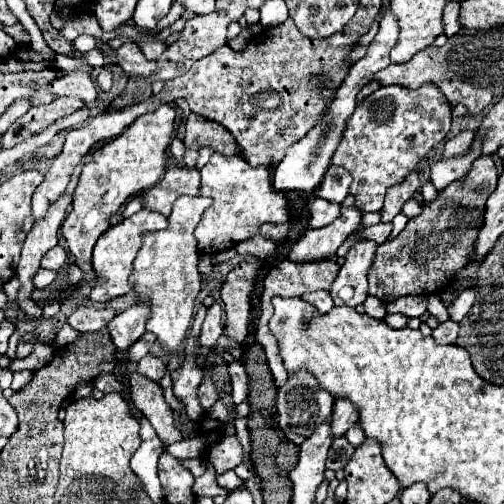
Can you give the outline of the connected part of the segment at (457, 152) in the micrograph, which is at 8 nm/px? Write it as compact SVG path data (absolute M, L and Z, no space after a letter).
M461 132L461 134L457 134L455 138L449 140L449 144L445 142L445 148L443 148L443 160L463 156L463 154L469 150L469 144L471 144L471 132Z

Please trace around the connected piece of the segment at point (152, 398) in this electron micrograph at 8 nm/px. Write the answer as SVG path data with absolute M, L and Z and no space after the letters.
M127 364L126 373L131 383L131 400L137 410L141 410L147 420L153 424L157 436L163 440L163 444L171 444L181 440L181 432L173 426L173 410L165 402L163 388L137 374L137 364Z

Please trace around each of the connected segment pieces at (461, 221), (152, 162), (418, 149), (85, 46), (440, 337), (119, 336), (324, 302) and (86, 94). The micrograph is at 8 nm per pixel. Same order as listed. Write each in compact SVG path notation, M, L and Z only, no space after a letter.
M481 156L473 162L467 176L439 190L437 198L431 204L423 204L421 214L411 218L397 238L379 244L373 266L367 274L369 294L381 300L393 300L405 294L429 296L447 288L455 274L473 258L477 234L485 220L485 202L495 186L495 162L491 156Z
M161 104L155 112L139 116L125 132L91 152L91 160L83 164L79 186L73 198L73 210L63 222L63 236L69 244L69 252L75 256L75 264L85 272L85 280L93 280L91 252L97 238L111 226L111 216L121 210L127 198L151 188L161 176L167 164L167 148L173 138L175 110L169 104Z
M423 84L417 90L403 86L381 86L377 92L367 96L357 104L355 112L347 120L347 128L343 132L343 140L333 154L333 164L347 168L353 176L351 194L357 196L357 208L363 212L377 212L383 206L385 190L393 184L399 184L407 172L417 170L417 164L427 152L439 144L451 128L451 104L447 96L435 84Z
M82 34L73 41L73 44L77 51L84 54L96 47L96 40L90 35Z
M449 318L449 320L441 322L441 324L433 330L431 336L433 336L437 342L441 342L441 344L447 344L447 342L449 342L449 344L455 344L457 332L459 332L459 324Z
M133 304L131 308L123 310L121 314L117 314L107 324L107 330L111 334L113 344L119 350L129 348L129 344L139 340L143 336L143 332L145 332L145 306Z
M315 290L311 294L305 294L303 300L307 300L309 304L313 304L321 314L325 314L325 312L329 312L333 308L333 298L329 296L327 290Z
M83 70L63 74L57 80L49 82L47 92L53 94L55 98L59 98L59 96L77 96L85 104L91 104L97 98L97 86L95 86L91 74L83 72Z

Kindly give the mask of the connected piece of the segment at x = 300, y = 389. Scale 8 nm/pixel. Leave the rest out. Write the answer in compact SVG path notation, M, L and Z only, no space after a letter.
M297 372L297 376L289 376L287 382L277 392L277 412L279 412L279 428L283 434L297 446L301 446L315 430L321 426L329 414L333 412L333 396L323 388L317 388L317 380L309 376L309 372Z

